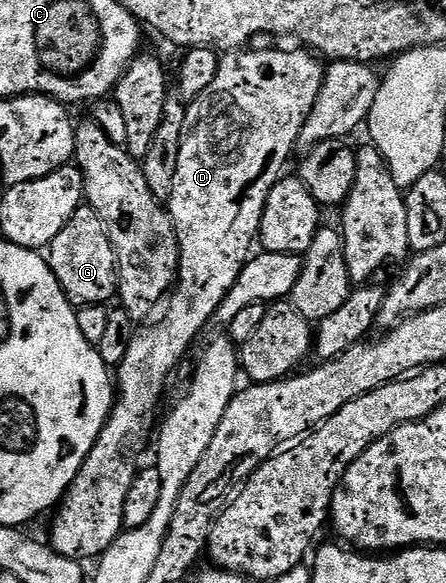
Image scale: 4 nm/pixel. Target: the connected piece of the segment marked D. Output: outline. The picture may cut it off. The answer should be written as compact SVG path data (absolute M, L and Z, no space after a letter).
M257 47L226 52L221 57L219 71L211 87L207 87L203 95L192 98L185 114L186 131L181 140L175 191L171 193L167 202L181 252L177 284L173 286L167 298L165 314L162 315L161 321L155 322L154 325L146 324L141 327L146 329L138 328L134 332L131 347L127 347L123 363L115 369L113 410L105 421L99 439L91 447L83 467L78 471L77 478L56 510L58 513L53 521L51 544L56 553L72 561L88 563L89 560L92 562L100 558L125 529L125 504L133 480L139 472L138 466L133 466L129 456L132 455L133 449L139 448L149 436L149 440L154 436L159 425L157 412L161 409L161 400L165 397L165 388L168 387L173 372L188 355L193 340L207 329L216 309L235 286L245 262L254 252L255 242L261 231L267 195L271 195L271 191L286 172L285 164L288 163L289 156L295 153L300 132L311 115L312 107L315 106L324 83L326 66L321 66L322 62L304 48L253 48Z

